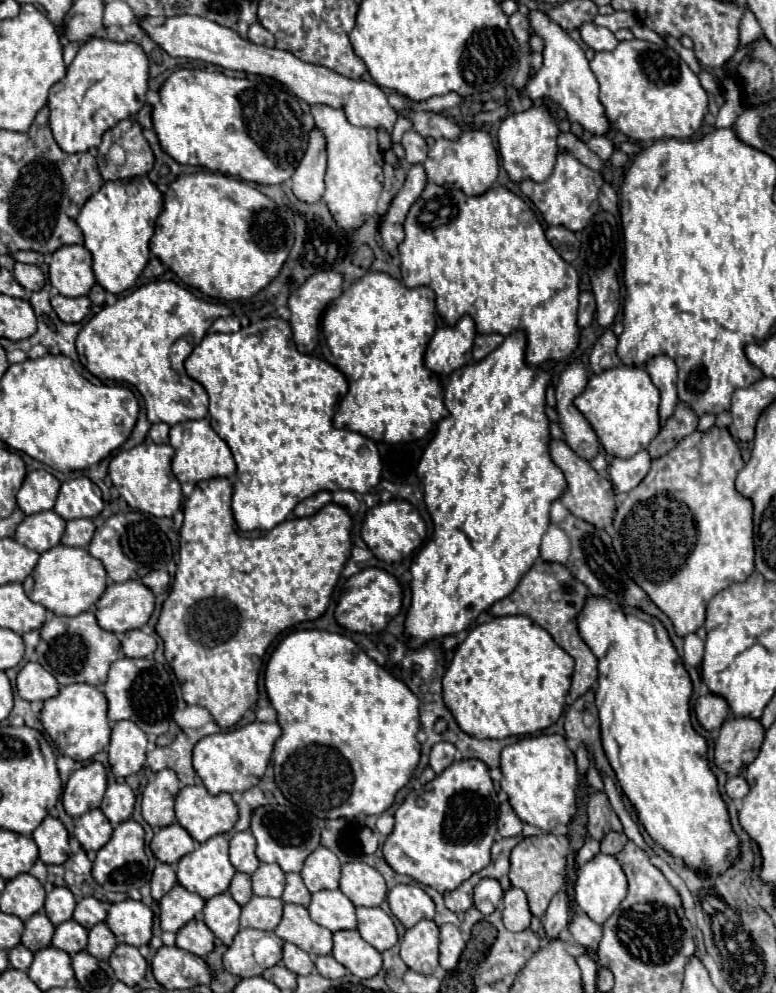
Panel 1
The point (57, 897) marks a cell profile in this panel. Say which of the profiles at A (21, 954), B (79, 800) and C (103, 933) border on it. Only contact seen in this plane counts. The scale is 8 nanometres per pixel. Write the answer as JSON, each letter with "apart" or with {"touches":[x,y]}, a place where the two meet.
{"A":"apart","B":"apart","C":"apart"}

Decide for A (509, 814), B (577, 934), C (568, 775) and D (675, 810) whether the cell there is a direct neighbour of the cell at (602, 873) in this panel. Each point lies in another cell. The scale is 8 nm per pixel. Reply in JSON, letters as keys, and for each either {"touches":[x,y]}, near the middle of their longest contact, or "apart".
{"A":"apart","B":{"touches":[589,917]},"C":"apart","D":"apart"}

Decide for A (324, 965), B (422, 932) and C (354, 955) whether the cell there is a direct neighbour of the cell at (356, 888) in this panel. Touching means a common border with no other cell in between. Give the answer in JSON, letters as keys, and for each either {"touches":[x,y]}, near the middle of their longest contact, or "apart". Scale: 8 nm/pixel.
{"A":"apart","B":"apart","C":"apart"}

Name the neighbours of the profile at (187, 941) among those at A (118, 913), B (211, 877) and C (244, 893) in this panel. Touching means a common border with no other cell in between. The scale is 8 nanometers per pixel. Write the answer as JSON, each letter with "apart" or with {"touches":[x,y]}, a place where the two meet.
{"A":"apart","B":"apart","C":"apart"}

